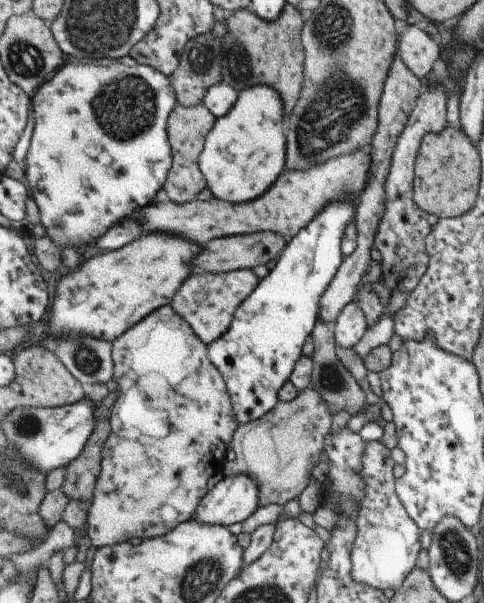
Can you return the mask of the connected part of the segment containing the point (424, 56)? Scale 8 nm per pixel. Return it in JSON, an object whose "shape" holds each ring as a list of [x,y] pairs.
{"shape":[[[414,25],[400,33],[398,46],[401,63],[417,77],[418,80],[426,81],[431,76],[431,65],[439,58],[439,45]]]}

